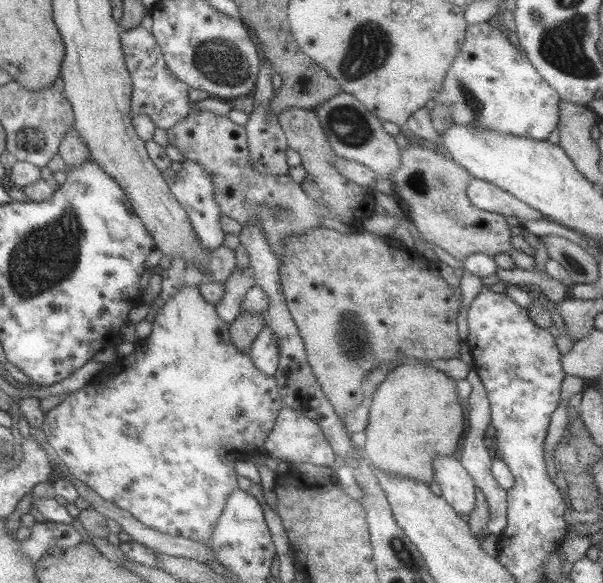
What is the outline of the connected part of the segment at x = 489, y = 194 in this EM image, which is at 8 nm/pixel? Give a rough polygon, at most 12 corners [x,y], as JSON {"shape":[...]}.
{"shape":[[485,180],[467,183],[469,202],[504,217],[553,221]]}

